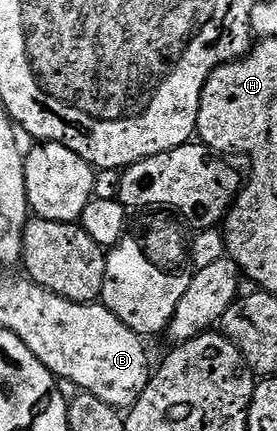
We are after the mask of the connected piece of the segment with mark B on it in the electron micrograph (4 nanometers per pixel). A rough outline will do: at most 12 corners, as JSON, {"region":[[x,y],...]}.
{"region":[[104,305],[19,330],[56,379],[130,411],[153,380],[148,343]]}

